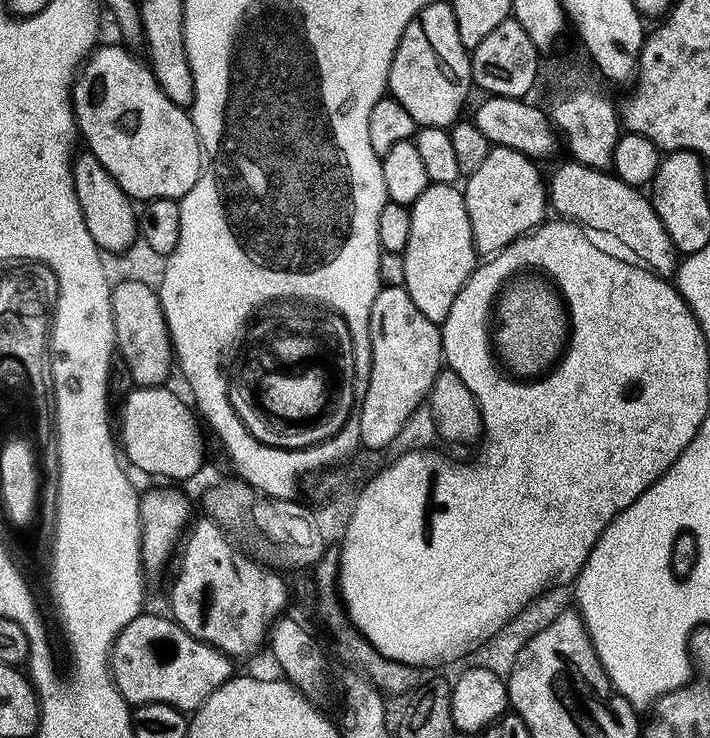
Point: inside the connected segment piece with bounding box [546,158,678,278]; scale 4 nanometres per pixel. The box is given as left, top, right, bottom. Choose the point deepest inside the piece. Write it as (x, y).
(595, 198)

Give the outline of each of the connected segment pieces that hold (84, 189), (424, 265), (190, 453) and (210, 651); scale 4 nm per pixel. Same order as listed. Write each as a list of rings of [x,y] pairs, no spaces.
[[[81,151],[73,159],[72,177],[90,238],[94,238],[94,242],[105,252],[124,252],[138,237],[138,208],[132,197],[126,195],[110,170],[106,170],[106,166],[102,166],[102,162],[98,162],[90,151]]]
[[[429,183],[428,188],[410,206],[410,242],[406,242],[404,265],[406,278],[404,288],[414,298],[414,306],[430,318],[437,326],[443,325],[446,314],[450,314],[450,306],[454,306],[454,298],[462,290],[465,282],[472,277],[472,271],[478,266],[476,243],[470,230],[470,214],[466,214],[466,202],[459,187],[451,184]]]
[[[168,386],[134,387],[122,405],[120,413],[124,413],[120,416],[120,428],[118,424],[118,440],[126,460],[128,455],[127,463],[141,468],[146,475],[188,480],[198,475],[204,464],[204,436],[200,433],[202,424],[189,401],[184,401],[170,389]]]
[[[168,614],[135,616],[120,631],[110,653],[112,681],[129,705],[162,702],[185,714],[195,712],[218,686],[232,679],[232,664],[228,655],[194,638]]]

